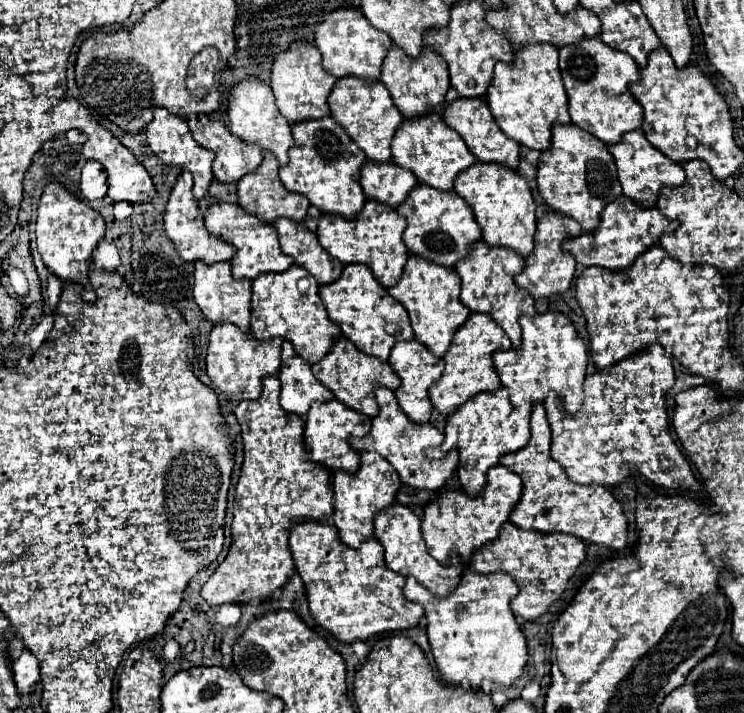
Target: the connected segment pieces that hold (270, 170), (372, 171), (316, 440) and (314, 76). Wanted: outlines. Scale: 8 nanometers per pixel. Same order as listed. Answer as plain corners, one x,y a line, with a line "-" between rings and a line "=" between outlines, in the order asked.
270,151
264,153
262,165
254,173
248,173
238,181
238,205
246,207
246,211
250,215
258,217
262,223
272,223
280,217
302,223
306,213
308,213
308,207
310,207
306,197
302,197
298,193
290,193
284,189
284,185
278,179
278,161
=
366,161
362,167
360,185
368,199
386,203
388,207
396,209
418,185
418,181
412,171
398,167
394,161
386,163
=
332,399
328,403
314,401
310,407
310,413
306,415
306,429
304,429
304,445
310,453
310,461
332,469
332,471
344,471
348,475
356,473
360,467
360,453
356,453
350,447
350,437
364,437
370,431
370,417
342,405
340,401
=
294,43
288,51
282,51
272,65
272,91
280,113
288,119
290,125
310,119
322,119
330,115
328,95
336,85
336,77
328,75
320,65
320,53
314,45

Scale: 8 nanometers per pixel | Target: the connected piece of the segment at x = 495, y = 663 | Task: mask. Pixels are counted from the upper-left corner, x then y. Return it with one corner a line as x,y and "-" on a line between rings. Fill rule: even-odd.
468,569
464,575
466,579
462,579
454,593
444,599
436,599
426,587
418,585
414,577
408,577
404,585
404,597
424,607
430,649
438,673
446,683
466,691
480,689
484,679
502,687
510,687
524,673
528,663
526,639
510,611
510,601
518,595
518,585
506,573
478,575
-
458,607
464,607
464,611
458,611

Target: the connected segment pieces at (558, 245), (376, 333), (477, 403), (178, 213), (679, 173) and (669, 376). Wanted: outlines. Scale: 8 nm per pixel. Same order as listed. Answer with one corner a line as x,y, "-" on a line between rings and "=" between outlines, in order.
550,211
538,221
534,251
526,257
524,271
516,277
516,285
520,289
526,289
534,299
550,299
550,297
562,295
564,291
570,289
570,283
572,283
574,271
576,271
576,261
570,253
566,253
562,249
562,243
570,237
570,233
580,233
580,225
570,217
=
346,265
338,281
320,285
320,299
328,311
330,321
342,329
342,335
350,339
356,349
378,357
380,361
388,361
390,349
396,343
414,339
406,309
388,295
388,291
376,281
370,267
366,265
=
500,387
494,393
478,393
478,397
472,397
472,401
466,401
458,413
452,413
446,421
444,429
444,443
432,453
432,457
442,459
450,453
450,449
458,451
460,465
458,465
458,479
462,485
462,491
466,495
478,495
488,481
488,469
498,465
500,457
506,453
514,453
522,449
530,439
530,413
532,407
526,405
520,411
516,411
508,399
508,389
=
184,171
178,177
178,181
170,193
166,213
164,213
164,231
166,231
166,237
178,249
178,255
186,263
198,263
200,261
200,263
210,265
210,263
218,263
218,261
230,261
234,257
234,247
230,243
224,243
206,231
204,217
200,215
200,209
192,197
192,177
188,171
=
630,131
622,137
620,143
608,145
608,151
614,155
616,167
618,167
618,179
624,189
624,195
638,205
654,207
658,201
658,193
662,187
678,187
684,183
684,169
680,163
670,161
666,155
662,155
658,149
654,149
644,131
=
654,343
644,351
626,357
624,361
618,361
618,365
614,365
606,373
598,371
588,375
584,385
584,403
576,415
564,413
558,395
550,393
544,401
544,407
546,407
548,423
552,427
552,459
564,467
570,481
580,485
614,487
624,483
632,475
642,475
644,479
652,481
654,485
666,491
702,489
702,483
696,481
690,463
676,447
668,431
666,393
672,389
674,381
676,381
676,373
674,373
672,357
666,355
658,343

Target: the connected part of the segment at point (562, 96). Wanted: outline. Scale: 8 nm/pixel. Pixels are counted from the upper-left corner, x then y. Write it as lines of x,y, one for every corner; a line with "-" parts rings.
530,45
516,53
512,65
496,65
486,101
498,127
506,135
528,149
548,151
552,143
552,127
556,123
572,123
568,115
568,97
558,67
558,49
552,45

